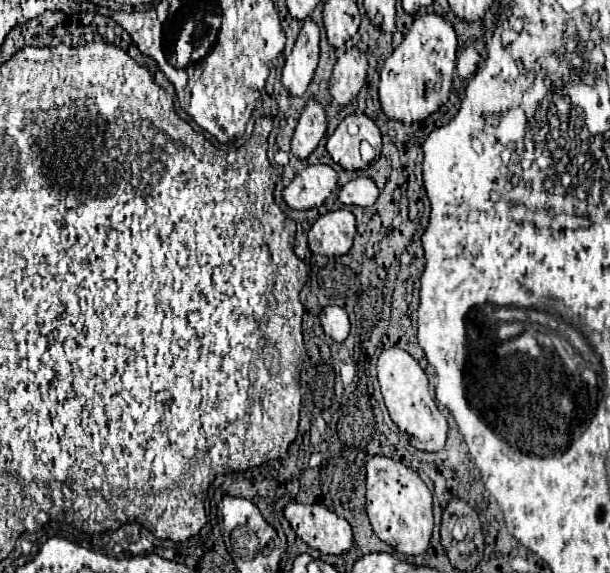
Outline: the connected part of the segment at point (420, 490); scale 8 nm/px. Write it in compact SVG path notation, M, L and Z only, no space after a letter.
M387 456L369 458L365 512L369 516L373 532L391 548L407 556L423 554L429 548L433 532L431 502L431 492L415 470Z

